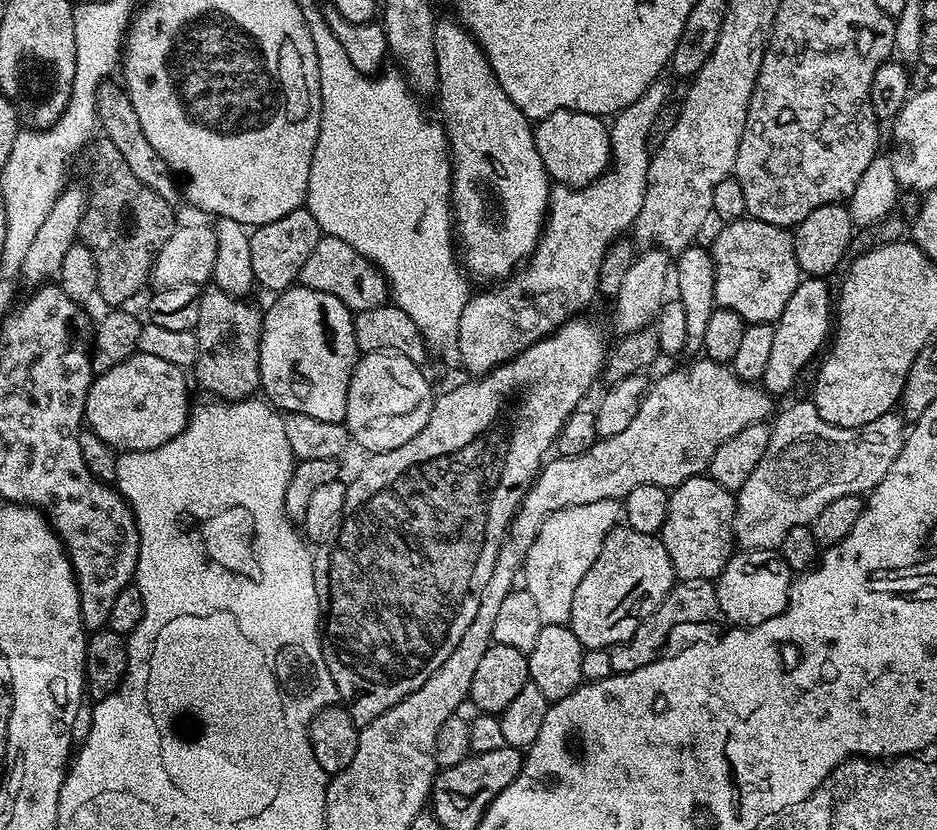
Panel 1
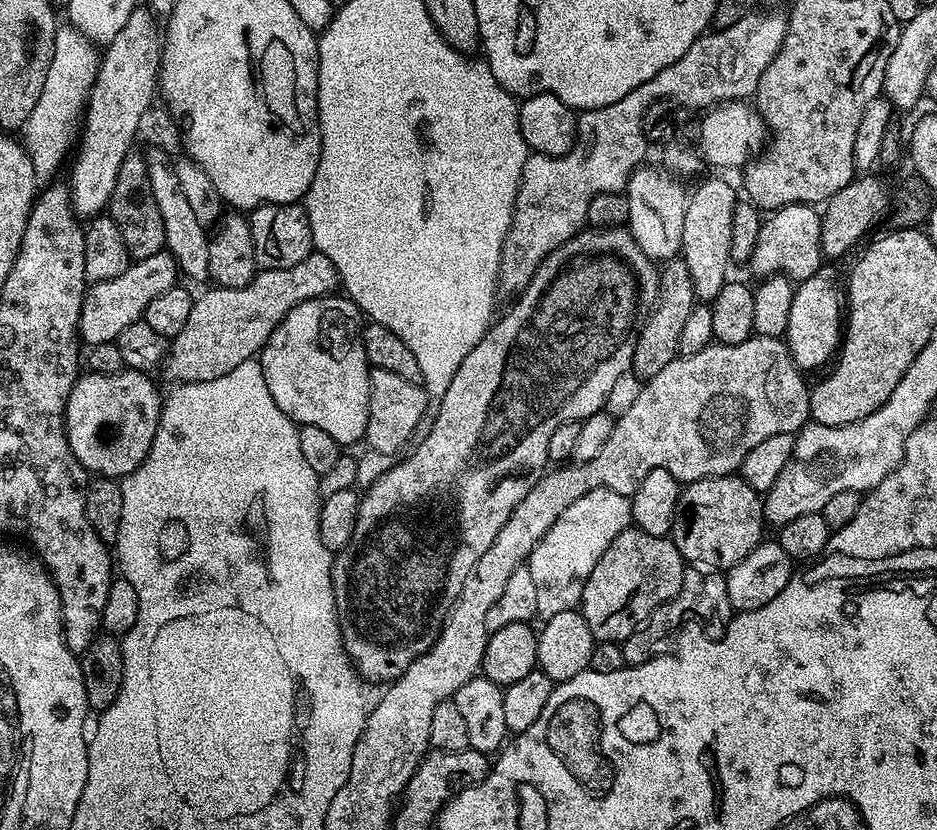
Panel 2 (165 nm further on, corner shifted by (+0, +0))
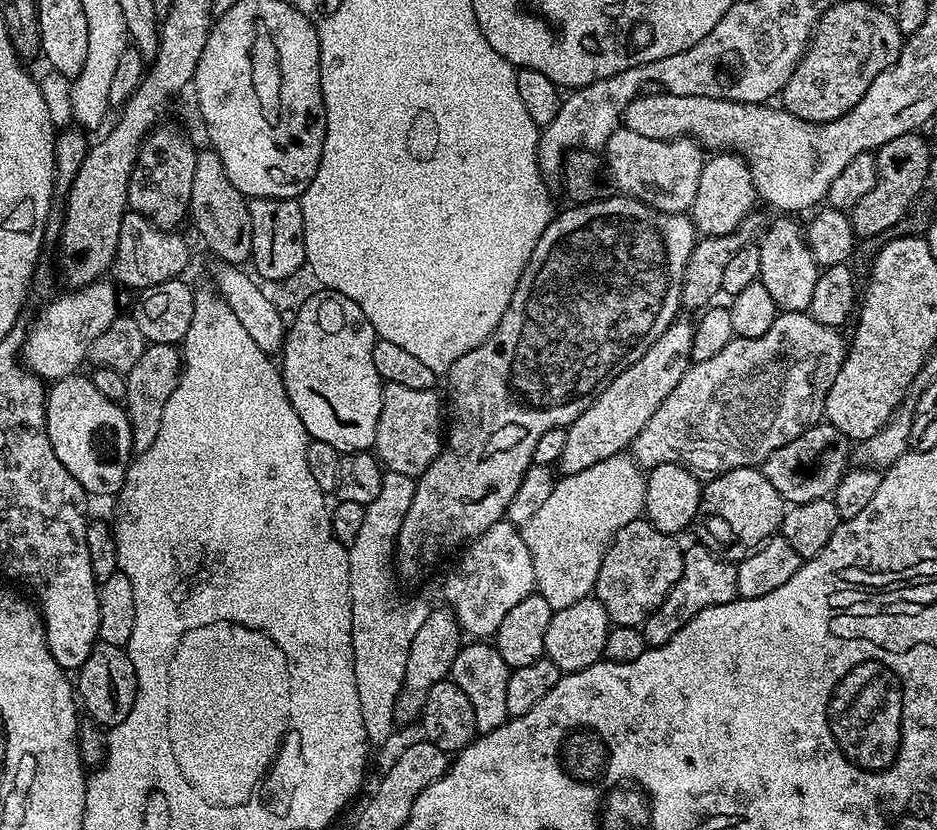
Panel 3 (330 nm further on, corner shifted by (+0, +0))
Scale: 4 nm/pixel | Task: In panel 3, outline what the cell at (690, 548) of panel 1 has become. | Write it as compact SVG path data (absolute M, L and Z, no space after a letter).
M759 467L723 472L721 476L711 477L700 489L700 505L694 521L695 539L716 555L723 556L732 562L739 562L749 552L759 548L779 533L785 511L784 499L778 494L778 490L774 490L774 486L770 486L770 482Z

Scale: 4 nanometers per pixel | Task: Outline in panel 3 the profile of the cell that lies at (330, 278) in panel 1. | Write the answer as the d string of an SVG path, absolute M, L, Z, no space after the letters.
M148 344L142 358L138 358L126 373L126 394L122 403L128 413L128 421L132 423L132 447L137 453L154 446L154 438L158 438L162 422L162 410L166 410L166 402L178 386L181 371L182 356L173 345Z

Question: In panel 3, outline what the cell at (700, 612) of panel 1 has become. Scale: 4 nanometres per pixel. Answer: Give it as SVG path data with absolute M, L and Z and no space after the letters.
M692 542L692 545L684 548L682 578L678 578L678 582L674 582L674 586L662 602L662 606L658 606L658 610L654 610L654 614L650 614L642 625L648 647L657 648L670 642L670 638L674 638L674 634L678 634L678 630L682 630L682 626L686 626L686 622L690 622L690 618L694 618L694 614L698 614L710 606L722 606L737 597L736 564L729 562L723 556L716 555L699 542Z

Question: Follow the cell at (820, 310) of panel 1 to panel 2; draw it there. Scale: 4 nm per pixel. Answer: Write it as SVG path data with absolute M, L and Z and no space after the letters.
M821 266L810 278L796 284L794 303L790 306L790 322L783 334L792 361L801 370L820 368L837 355L842 343L842 276L828 266Z

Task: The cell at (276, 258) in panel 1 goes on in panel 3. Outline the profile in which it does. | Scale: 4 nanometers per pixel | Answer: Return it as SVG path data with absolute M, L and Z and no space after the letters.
M257 196L248 200L250 210L250 226L252 227L251 267L256 267L255 275L264 280L288 280L299 268L305 267L306 246L304 245L304 223L299 199L283 200L282 198L266 198Z

